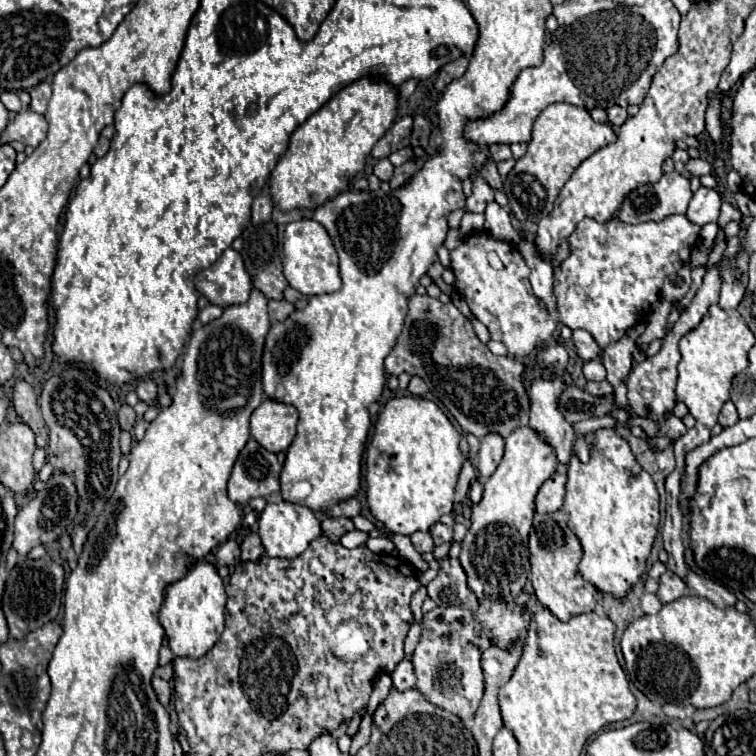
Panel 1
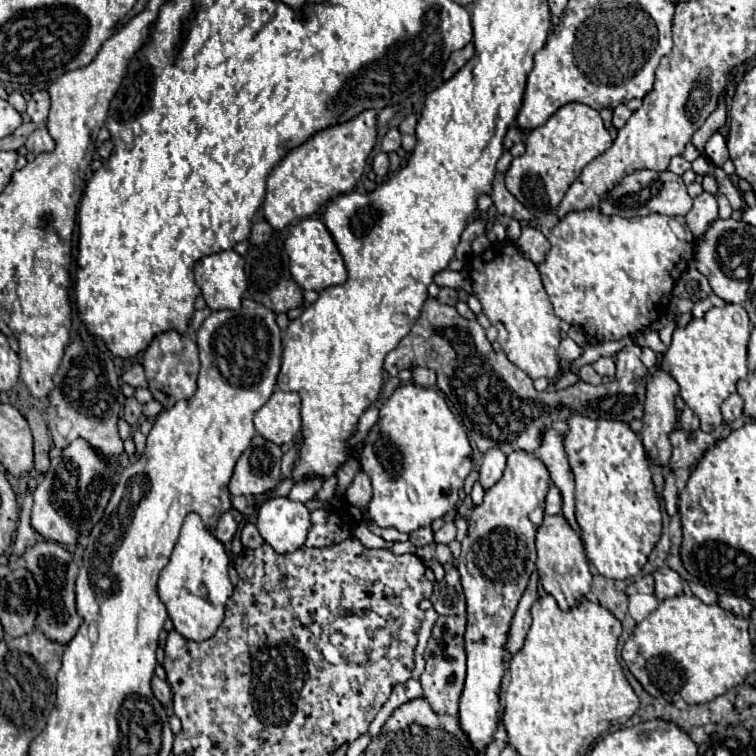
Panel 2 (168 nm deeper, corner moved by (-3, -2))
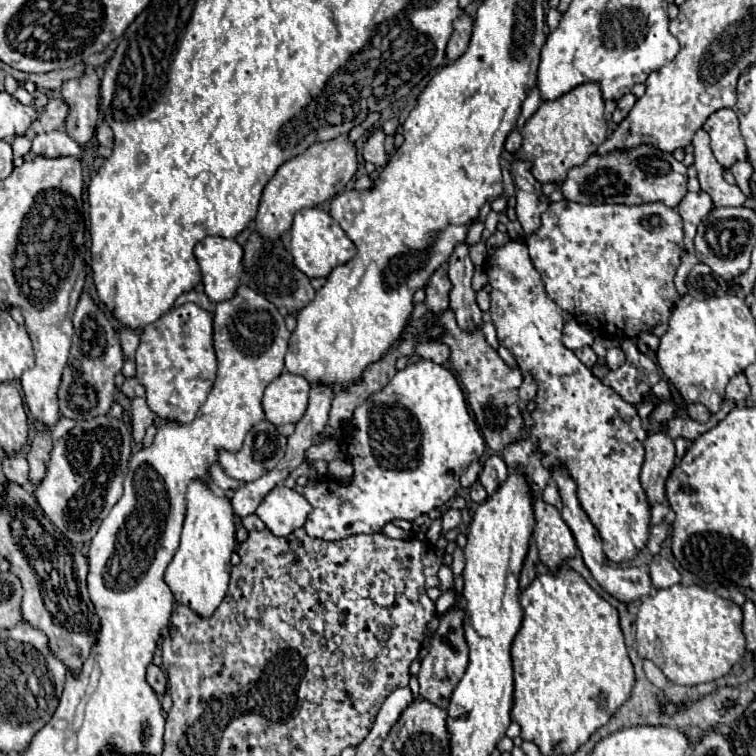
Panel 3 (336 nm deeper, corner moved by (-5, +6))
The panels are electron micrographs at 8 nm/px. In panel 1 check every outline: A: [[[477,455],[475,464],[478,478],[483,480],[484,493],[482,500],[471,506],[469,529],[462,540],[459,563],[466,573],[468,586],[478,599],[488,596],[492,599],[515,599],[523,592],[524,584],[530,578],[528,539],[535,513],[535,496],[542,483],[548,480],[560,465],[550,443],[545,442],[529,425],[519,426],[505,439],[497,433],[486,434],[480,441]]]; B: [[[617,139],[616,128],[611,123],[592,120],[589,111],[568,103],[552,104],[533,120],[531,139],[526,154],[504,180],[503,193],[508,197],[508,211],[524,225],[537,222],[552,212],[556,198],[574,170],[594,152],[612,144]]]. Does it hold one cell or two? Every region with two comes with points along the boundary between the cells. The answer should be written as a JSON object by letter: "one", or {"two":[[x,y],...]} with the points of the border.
{"A":{"two":[[505,439],[503,454],[499,463],[488,477],[483,480]]},"B":"one"}

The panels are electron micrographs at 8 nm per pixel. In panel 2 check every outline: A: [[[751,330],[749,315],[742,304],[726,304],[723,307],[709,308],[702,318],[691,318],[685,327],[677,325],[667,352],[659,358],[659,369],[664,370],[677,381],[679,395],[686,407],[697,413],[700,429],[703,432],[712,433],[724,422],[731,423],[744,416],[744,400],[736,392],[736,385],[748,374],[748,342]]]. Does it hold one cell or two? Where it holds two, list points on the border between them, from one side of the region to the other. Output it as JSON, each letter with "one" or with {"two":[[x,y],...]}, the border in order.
{"A":{"two":[[735,390],[720,405],[719,409],[724,421]]}}

